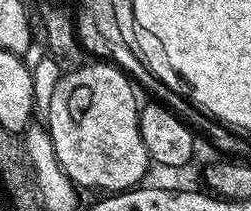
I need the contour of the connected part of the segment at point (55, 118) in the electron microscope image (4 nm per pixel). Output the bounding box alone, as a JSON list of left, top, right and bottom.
[47,60,151,192]

